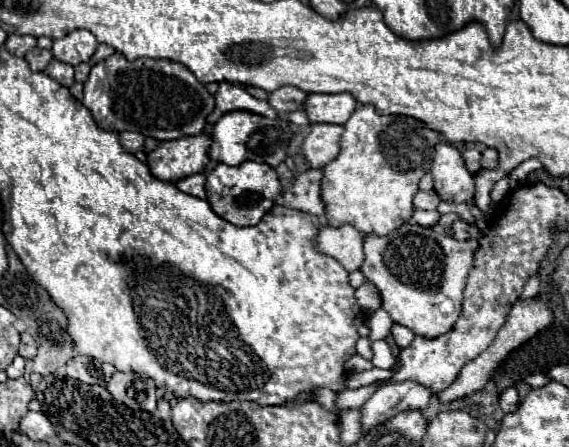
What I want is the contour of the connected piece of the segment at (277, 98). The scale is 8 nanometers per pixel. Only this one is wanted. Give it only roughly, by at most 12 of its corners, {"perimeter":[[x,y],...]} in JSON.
{"perimeter":[[282,86],[268,104],[278,114],[302,110],[308,92]]}

